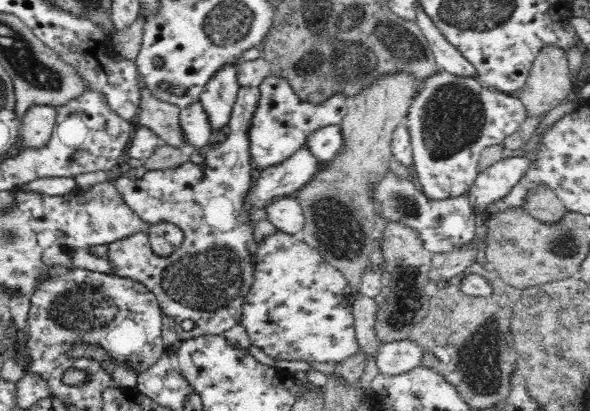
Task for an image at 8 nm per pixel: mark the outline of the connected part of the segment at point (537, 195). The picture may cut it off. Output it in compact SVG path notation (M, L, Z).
M538 185L528 191L524 203L528 205L527 212L539 222L556 224L566 216L567 208L556 196L556 192L546 185Z

